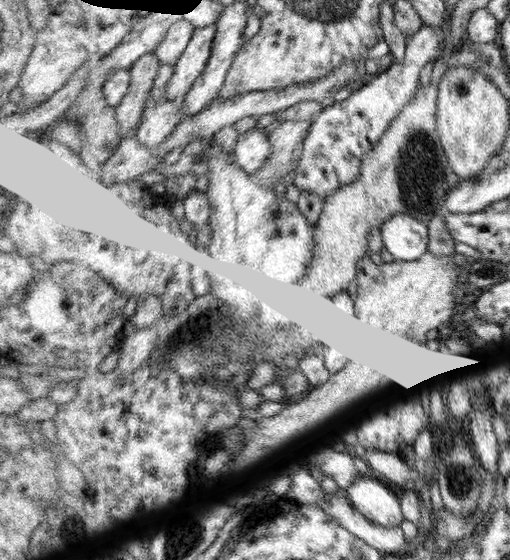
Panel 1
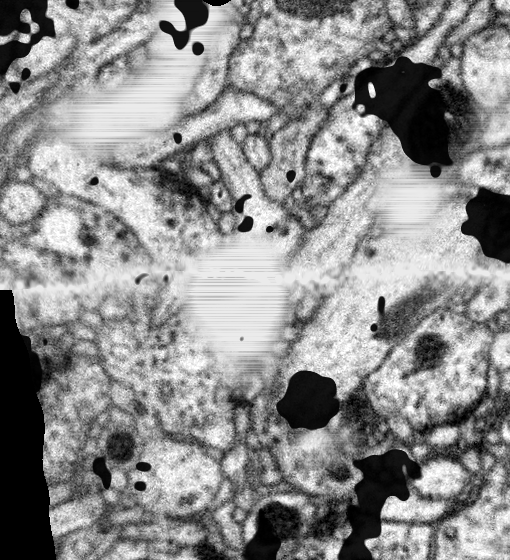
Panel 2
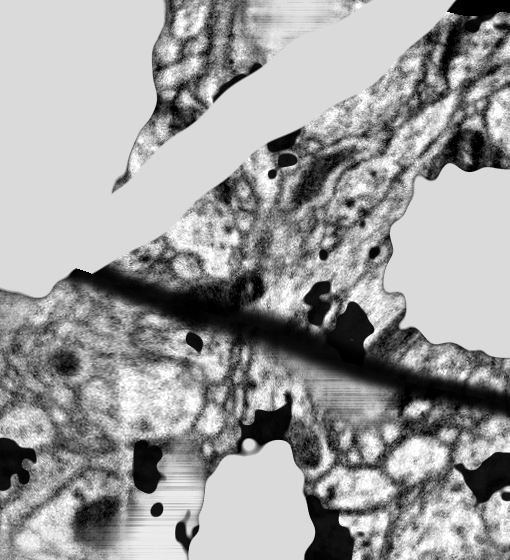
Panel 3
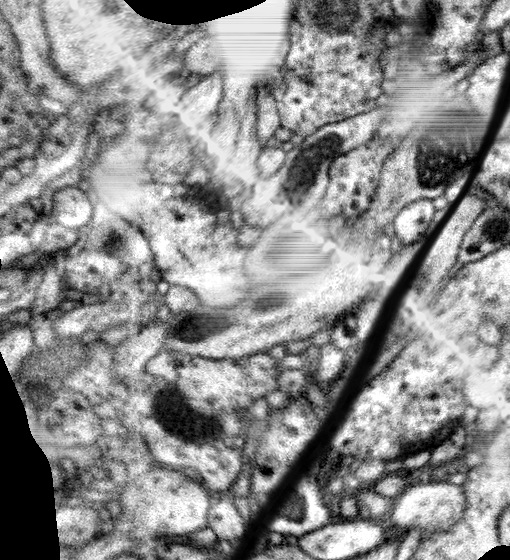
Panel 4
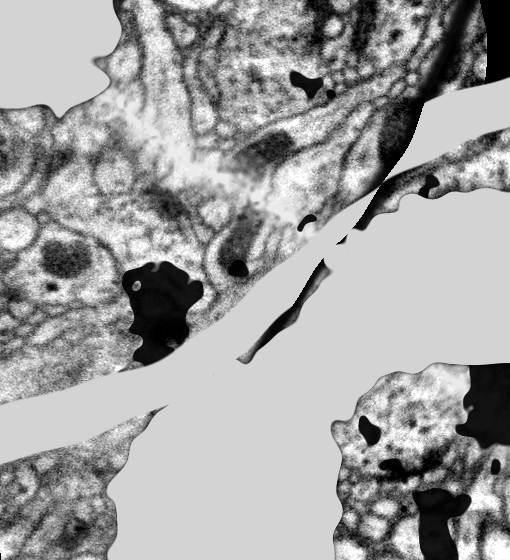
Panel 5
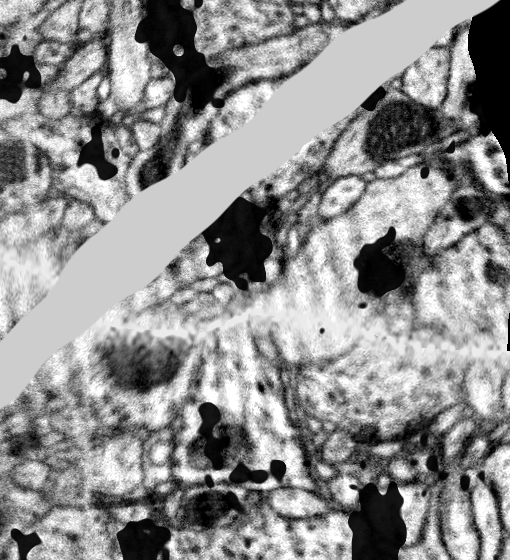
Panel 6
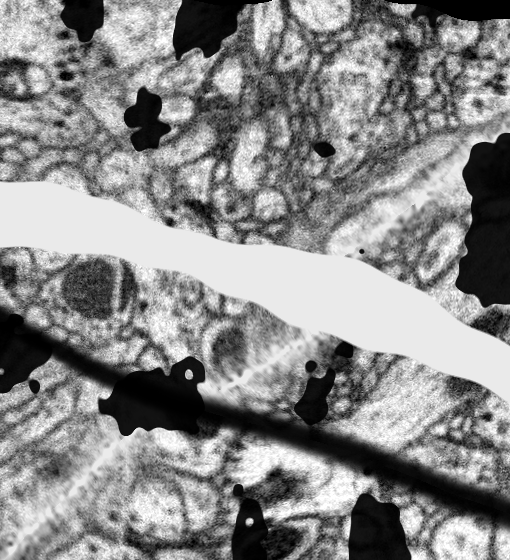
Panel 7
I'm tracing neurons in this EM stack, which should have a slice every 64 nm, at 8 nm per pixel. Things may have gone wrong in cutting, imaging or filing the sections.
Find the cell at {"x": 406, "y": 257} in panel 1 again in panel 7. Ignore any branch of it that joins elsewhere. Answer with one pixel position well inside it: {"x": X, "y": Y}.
{"x": 444, "y": 247}

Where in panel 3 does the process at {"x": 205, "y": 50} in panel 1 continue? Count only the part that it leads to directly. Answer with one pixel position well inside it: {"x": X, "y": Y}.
{"x": 191, "y": 18}

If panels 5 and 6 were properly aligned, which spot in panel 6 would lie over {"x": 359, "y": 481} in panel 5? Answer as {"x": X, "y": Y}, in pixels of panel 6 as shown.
{"x": 333, "y": 438}

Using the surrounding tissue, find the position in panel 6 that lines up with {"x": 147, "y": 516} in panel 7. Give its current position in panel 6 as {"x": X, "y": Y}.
{"x": 110, "y": 478}

